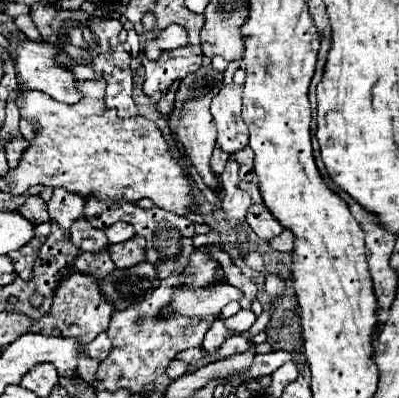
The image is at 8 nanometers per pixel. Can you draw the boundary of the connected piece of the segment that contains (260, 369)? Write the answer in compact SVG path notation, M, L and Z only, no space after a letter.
M277 350L277 352L269 352L269 354L257 354L251 370L247 372L247 378L257 378L257 376L271 374L285 362L297 362L297 358L299 358L297 350L289 350L289 352L287 350Z

